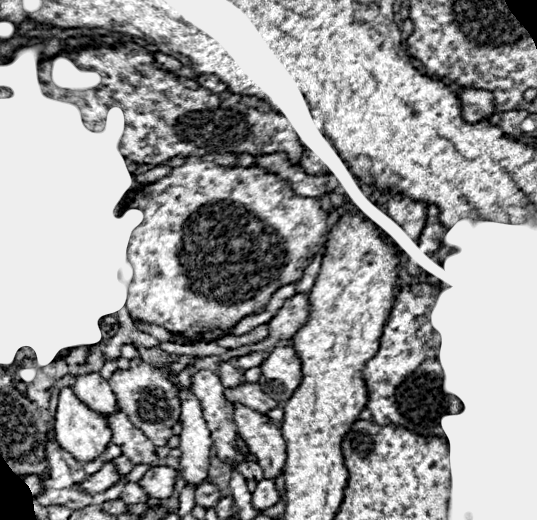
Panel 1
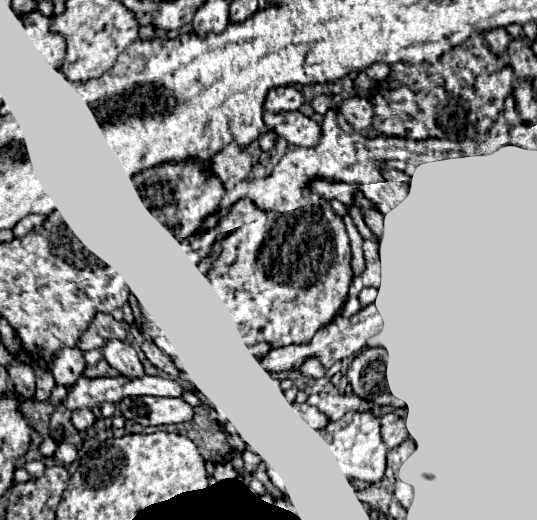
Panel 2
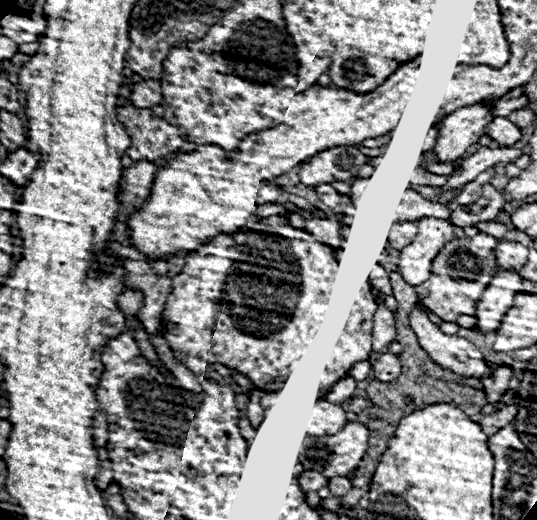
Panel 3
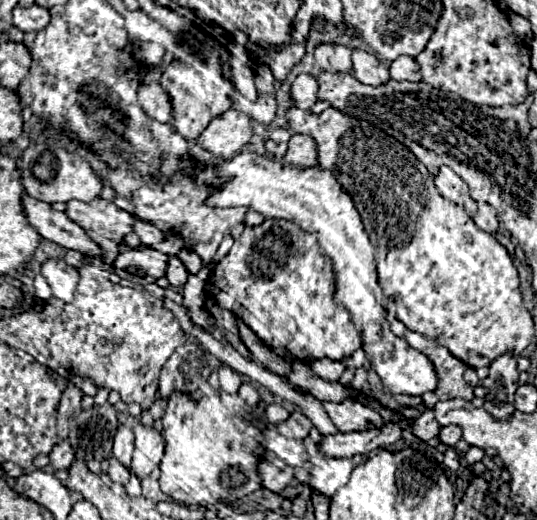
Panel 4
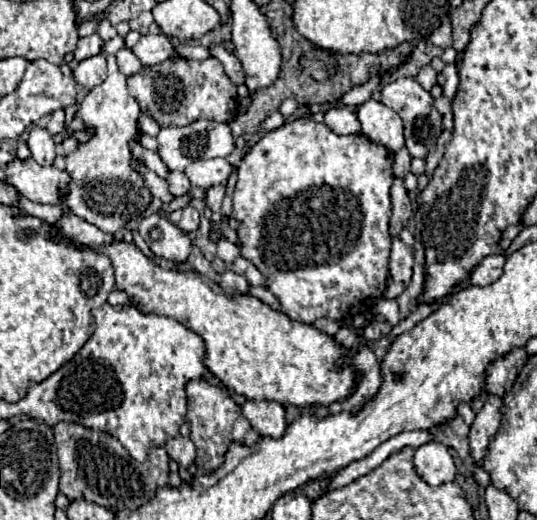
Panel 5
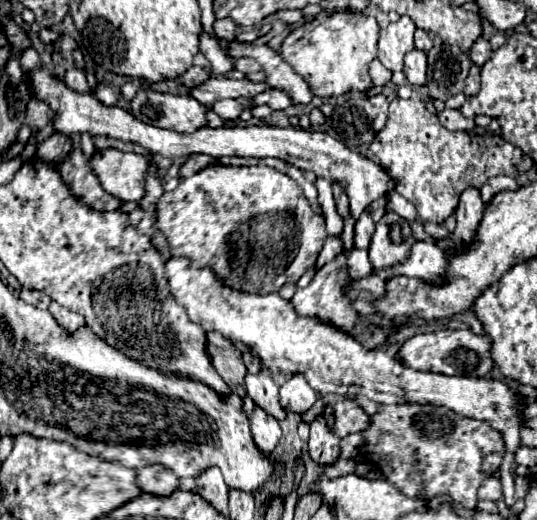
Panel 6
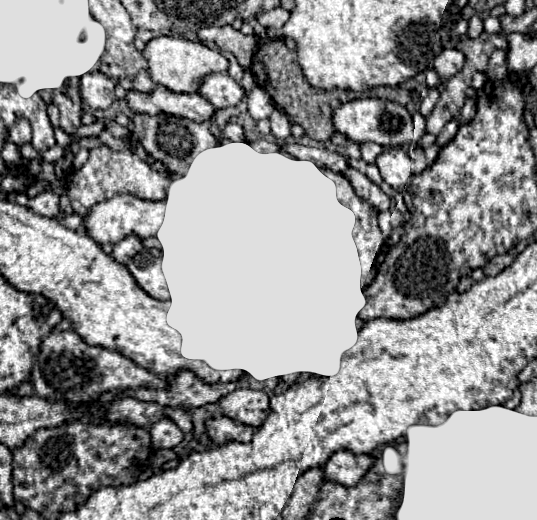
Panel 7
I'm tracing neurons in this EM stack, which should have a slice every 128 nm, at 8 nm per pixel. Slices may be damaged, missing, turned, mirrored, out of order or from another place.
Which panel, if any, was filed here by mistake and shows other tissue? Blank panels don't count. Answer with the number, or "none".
none

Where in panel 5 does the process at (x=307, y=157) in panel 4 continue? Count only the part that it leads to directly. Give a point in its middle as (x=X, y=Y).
(x=375, y=330)

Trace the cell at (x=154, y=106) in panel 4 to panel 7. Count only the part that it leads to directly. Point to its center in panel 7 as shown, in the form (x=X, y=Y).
(x=167, y=436)

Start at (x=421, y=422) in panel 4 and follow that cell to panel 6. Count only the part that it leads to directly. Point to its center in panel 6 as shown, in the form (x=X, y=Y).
(x=105, y=96)

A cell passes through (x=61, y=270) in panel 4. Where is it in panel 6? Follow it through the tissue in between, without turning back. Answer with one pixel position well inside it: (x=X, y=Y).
(x=471, y=208)

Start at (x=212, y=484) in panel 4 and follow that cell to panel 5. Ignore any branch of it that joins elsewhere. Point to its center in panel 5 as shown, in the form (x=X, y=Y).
(x=185, y=16)

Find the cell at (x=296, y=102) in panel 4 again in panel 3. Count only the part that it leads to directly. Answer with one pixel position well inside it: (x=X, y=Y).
(x=149, y=136)

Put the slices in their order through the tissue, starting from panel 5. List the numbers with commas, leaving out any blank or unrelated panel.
5, 3, 1, 7, 2, 6, 4

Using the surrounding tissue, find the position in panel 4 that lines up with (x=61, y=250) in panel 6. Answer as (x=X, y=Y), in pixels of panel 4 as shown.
(x=454, y=291)

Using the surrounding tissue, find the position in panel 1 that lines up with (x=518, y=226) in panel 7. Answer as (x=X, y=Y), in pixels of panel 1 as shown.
(x=144, y=60)

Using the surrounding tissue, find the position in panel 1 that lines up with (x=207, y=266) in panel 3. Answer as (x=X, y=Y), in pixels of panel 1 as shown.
(x=296, y=227)

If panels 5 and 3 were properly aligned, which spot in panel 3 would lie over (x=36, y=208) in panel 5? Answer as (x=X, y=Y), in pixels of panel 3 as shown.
(x=474, y=94)

